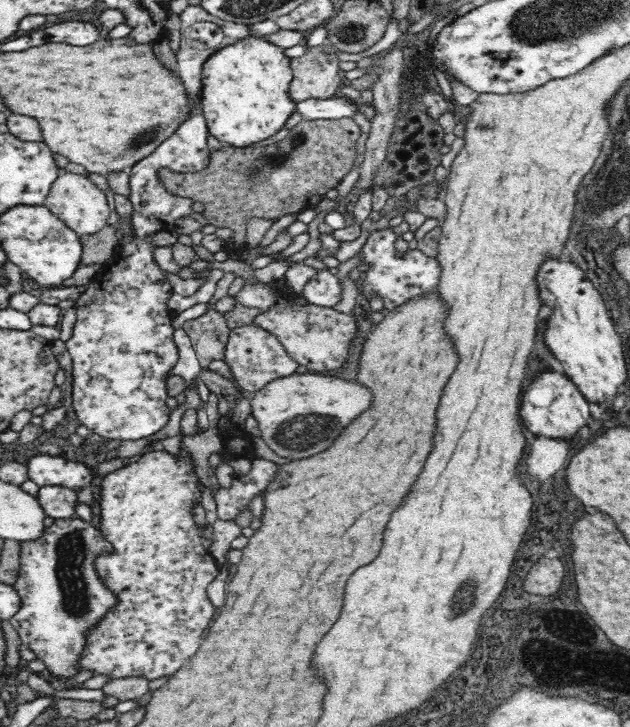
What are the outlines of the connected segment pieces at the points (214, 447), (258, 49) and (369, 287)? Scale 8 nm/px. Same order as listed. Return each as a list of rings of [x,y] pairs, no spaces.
[[[209,394],[207,405],[205,407],[209,421],[209,428],[199,434],[192,436],[183,436],[180,447],[191,456],[199,482],[209,488],[212,492],[220,490],[221,486],[214,470],[209,465],[209,457],[212,453],[218,452],[221,455],[225,453],[224,443],[217,428],[217,423],[221,414],[218,408],[218,396]]]
[[[248,36],[216,51],[204,62],[200,74],[201,110],[210,134],[222,144],[227,142],[238,149],[251,147],[251,144],[276,134],[296,112],[296,102],[289,97],[289,86],[293,79],[291,59],[286,57],[284,51],[284,48],[268,42],[263,36]]]
[[[389,229],[372,231],[366,242],[362,246],[362,252],[359,254],[361,260],[368,264],[368,270],[359,275],[359,290],[361,301],[365,304],[372,300],[372,291],[374,296],[380,296],[386,310],[394,310],[402,306],[406,300],[420,298],[428,292],[432,292],[439,284],[441,266],[435,258],[430,258],[422,251],[409,248],[404,256],[398,256],[400,252],[394,247],[397,235]]]

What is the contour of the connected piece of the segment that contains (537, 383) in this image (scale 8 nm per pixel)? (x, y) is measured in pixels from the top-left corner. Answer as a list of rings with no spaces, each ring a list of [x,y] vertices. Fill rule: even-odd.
[[[550,370],[540,372],[531,384],[524,390],[521,396],[520,418],[524,424],[534,433],[548,438],[572,438],[582,426],[586,426],[590,418],[590,406],[586,397],[576,388],[568,375],[555,373]]]

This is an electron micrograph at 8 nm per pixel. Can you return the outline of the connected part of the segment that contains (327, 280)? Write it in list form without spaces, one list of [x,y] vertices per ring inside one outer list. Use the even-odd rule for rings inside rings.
[[[328,268],[319,270],[311,280],[308,280],[300,295],[316,306],[333,308],[340,302],[342,291],[340,281]]]

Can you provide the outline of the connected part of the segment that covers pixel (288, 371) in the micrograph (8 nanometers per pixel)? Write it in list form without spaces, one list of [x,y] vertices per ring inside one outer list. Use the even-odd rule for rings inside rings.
[[[254,323],[230,330],[224,360],[240,388],[248,393],[263,389],[274,379],[294,374],[299,366],[293,358],[288,356],[287,350],[275,334]]]

